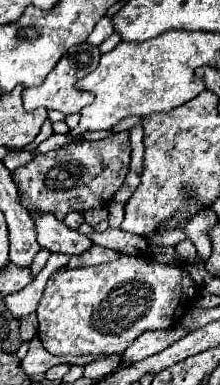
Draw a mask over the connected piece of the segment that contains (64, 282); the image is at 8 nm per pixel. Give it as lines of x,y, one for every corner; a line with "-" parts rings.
119,255
117,259
91,267
61,267
45,285
37,307
37,335
51,355
95,355
125,351
141,333
155,329
171,329
185,315
187,305
193,305
199,295
199,285
191,279
183,263
159,263
149,255

